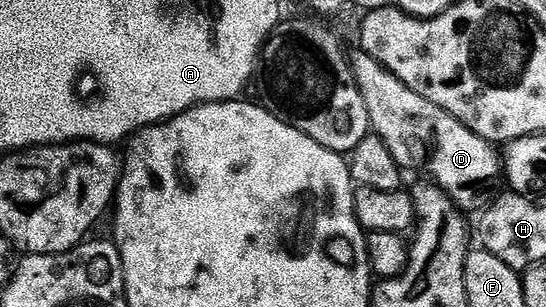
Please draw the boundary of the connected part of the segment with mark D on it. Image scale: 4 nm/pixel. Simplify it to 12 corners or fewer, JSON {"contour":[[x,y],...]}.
{"contour":[[369,53],[349,58],[371,131],[456,207],[486,208],[500,152]]}

